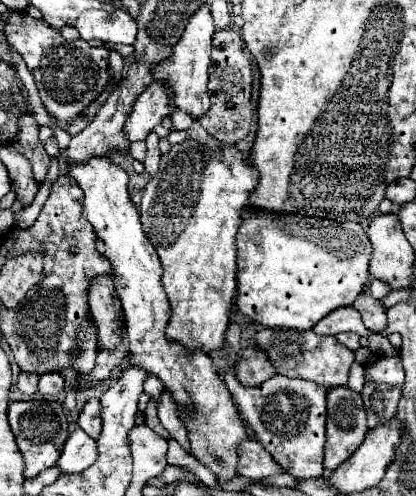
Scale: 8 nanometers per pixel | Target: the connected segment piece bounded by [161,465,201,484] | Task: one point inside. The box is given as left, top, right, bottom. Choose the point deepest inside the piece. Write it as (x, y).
(170, 474)

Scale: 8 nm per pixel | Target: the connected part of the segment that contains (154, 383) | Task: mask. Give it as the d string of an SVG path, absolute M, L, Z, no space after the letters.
M147 377L147 381L145 381L145 393L147 393L155 403L159 403L161 393L163 393L161 381L157 381L155 377Z

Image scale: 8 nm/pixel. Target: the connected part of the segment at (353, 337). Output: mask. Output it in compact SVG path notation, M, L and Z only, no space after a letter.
M339 333L339 335L337 335L337 341L343 343L345 347L349 347L351 351L357 351L357 349L361 347L357 333Z

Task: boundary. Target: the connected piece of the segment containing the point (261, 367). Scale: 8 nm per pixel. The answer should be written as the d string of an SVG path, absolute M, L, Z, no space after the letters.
M247 345L241 351L241 359L237 363L235 375L241 385L255 387L267 381L269 377L275 377L277 369L269 361L269 357L265 357L265 351L259 345Z

